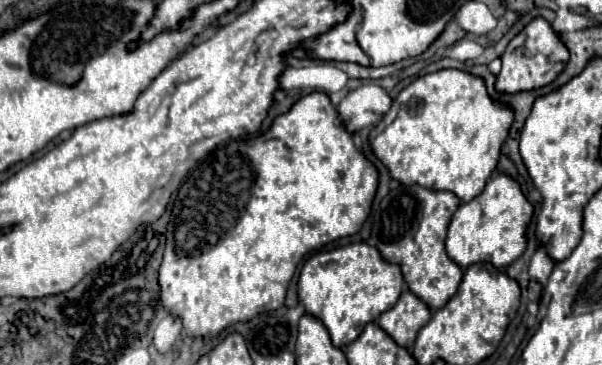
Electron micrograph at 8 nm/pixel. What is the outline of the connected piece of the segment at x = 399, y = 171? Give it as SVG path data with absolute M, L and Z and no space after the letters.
M441 69L415 79L393 101L389 115L371 129L369 143L375 155L387 165L393 179L405 185L421 185L437 191L451 191L463 203L477 197L497 167L501 147L513 125L513 109L489 97L485 81L461 69Z

